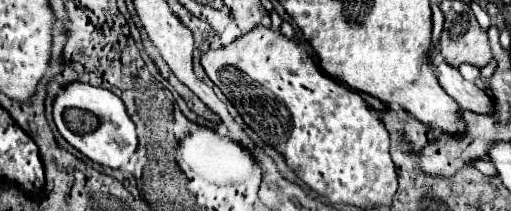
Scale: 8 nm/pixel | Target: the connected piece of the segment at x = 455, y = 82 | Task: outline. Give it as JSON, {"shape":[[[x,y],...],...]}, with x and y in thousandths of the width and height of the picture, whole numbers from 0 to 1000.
{"shape":[[[863,289],[851,336],[863,412],[875,431],[879,460],[894,479],[902,517],[918,517],[930,536],[957,536],[965,517],[961,460],[949,431],[941,431],[930,393],[910,384],[902,346],[883,308],[875,308],[871,289]]]}

